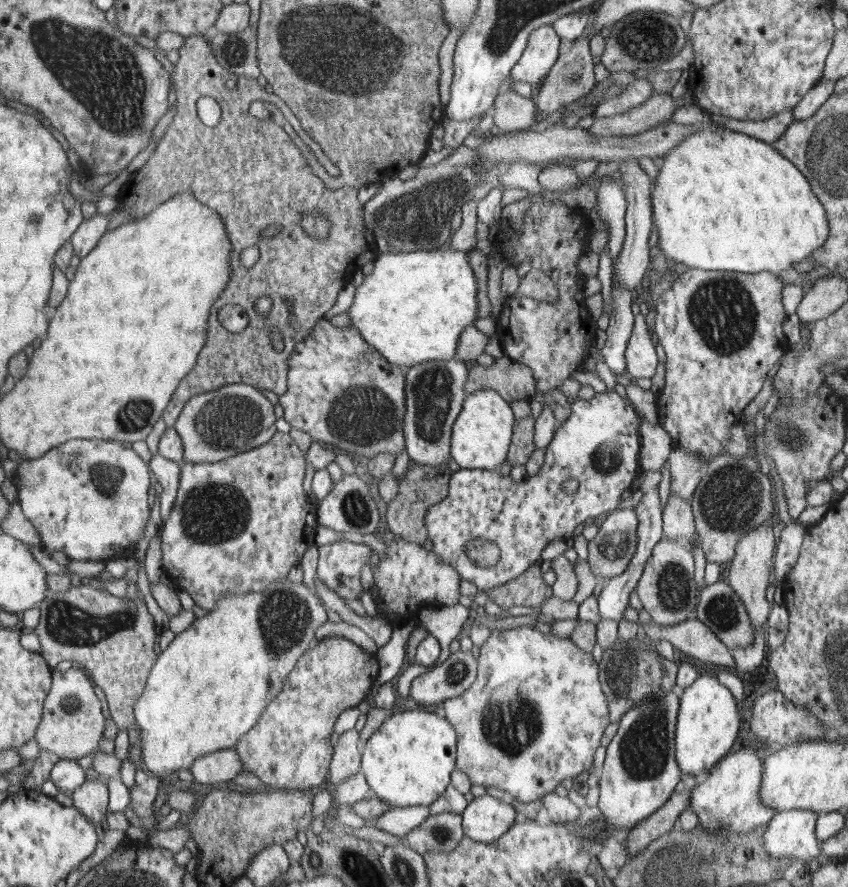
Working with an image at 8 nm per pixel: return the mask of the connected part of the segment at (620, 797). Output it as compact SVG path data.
M663 656L659 660L664 666L662 677L663 690L668 691L664 694L662 702L644 702L640 706L632 707L620 719L618 730L613 741L607 746L605 761L600 775L599 788L600 798L598 808L606 818L607 824L620 828L627 828L630 832L641 820L654 814L672 795L681 789L681 772L676 760L675 734L677 718L679 713L680 698L674 693L672 688L676 684L678 665L675 661L670 661Z

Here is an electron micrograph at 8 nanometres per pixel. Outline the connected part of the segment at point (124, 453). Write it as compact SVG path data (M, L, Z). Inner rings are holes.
M76 439L66 441L64 445L50 449L44 457L20 460L13 478L18 490L20 504L25 518L36 528L41 538L43 550L52 555L54 552L64 553L71 561L107 561L134 554L136 542L142 540L144 528L152 514L150 510L150 474L148 464L131 448L124 448L120 441L100 439ZM96 466L116 466L122 468L122 482L108 494L98 490L92 480L92 470Z

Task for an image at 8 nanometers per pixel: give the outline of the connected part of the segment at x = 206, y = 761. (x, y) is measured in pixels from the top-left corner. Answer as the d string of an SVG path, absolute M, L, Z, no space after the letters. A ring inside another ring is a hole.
M234 748L211 752L197 758L189 769L200 784L234 781L243 772L240 755Z

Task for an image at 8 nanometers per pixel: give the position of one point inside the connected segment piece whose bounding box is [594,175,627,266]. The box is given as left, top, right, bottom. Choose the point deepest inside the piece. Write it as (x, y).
(612, 204)

